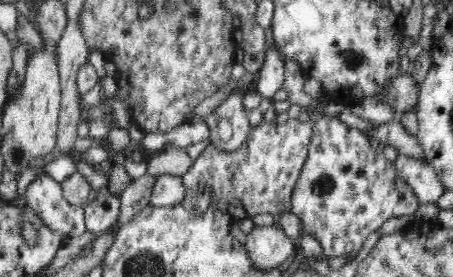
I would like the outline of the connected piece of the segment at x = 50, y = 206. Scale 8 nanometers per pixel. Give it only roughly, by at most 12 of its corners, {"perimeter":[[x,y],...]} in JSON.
{"perimeter":[[46,171],[24,195],[36,221],[64,238],[87,229],[84,207],[72,207]]}

